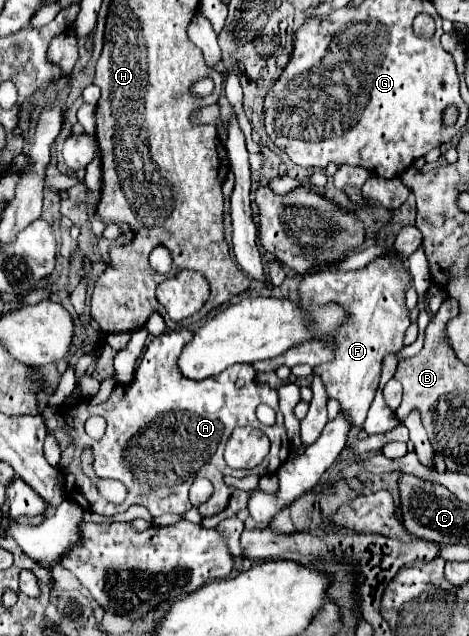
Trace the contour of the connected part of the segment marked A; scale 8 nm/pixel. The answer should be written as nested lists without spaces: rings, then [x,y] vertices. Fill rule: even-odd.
[[[179,329],[179,331],[171,331],[155,337],[147,345],[147,351],[143,353],[143,361],[139,369],[135,369],[135,379],[129,385],[115,385],[115,389],[111,391],[111,397],[101,405],[81,405],[81,403],[73,405],[73,409],[67,409],[63,413],[67,421],[65,431],[59,431],[59,433],[49,431],[61,441],[61,449],[65,449],[65,445],[69,443],[69,433],[71,433],[71,439],[75,441],[75,461],[63,469],[65,493],[69,499],[79,503],[85,511],[89,509],[99,515],[115,515],[115,513],[127,511],[131,505],[143,505],[151,511],[153,517],[159,517],[165,513],[185,513],[193,507],[189,499],[189,489],[195,477],[207,477],[213,483],[215,491],[209,497],[209,501],[199,505],[199,513],[201,517],[211,517],[225,509],[227,499],[233,493],[233,489],[227,489],[227,485],[223,483],[225,475],[233,475],[233,477],[271,475],[289,457],[291,445],[279,411],[277,391],[271,389],[267,383],[257,383],[251,365],[233,365],[225,369],[225,373],[217,377],[201,379],[201,381],[193,381],[185,377],[179,371],[177,359],[183,347],[191,339],[193,339],[191,329]],[[261,403],[267,403],[277,411],[277,423],[273,427],[265,427],[263,423],[257,421],[255,409]],[[91,415],[101,415],[107,421],[107,431],[101,441],[91,439],[85,433],[85,421]],[[237,417],[241,419],[241,423],[249,421],[253,427],[261,429],[271,441],[269,455],[263,459],[261,465],[253,469],[233,471],[223,461],[227,435],[231,435],[233,429],[239,427]],[[135,429],[137,429],[137,449],[135,449]],[[73,435],[81,435],[81,437],[73,437]],[[85,449],[93,451],[93,471],[97,477],[119,479],[127,485],[129,495],[125,503],[113,505],[97,493],[95,485],[81,469],[81,453]]]

